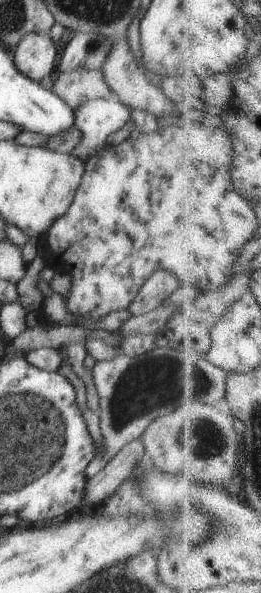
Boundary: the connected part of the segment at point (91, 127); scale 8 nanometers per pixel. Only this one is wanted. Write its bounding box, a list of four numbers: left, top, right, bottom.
[71,98,130,163]

